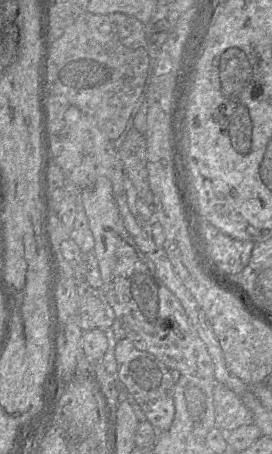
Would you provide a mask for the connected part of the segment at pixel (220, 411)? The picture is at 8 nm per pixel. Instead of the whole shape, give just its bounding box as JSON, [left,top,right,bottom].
[213,383,254,432]

